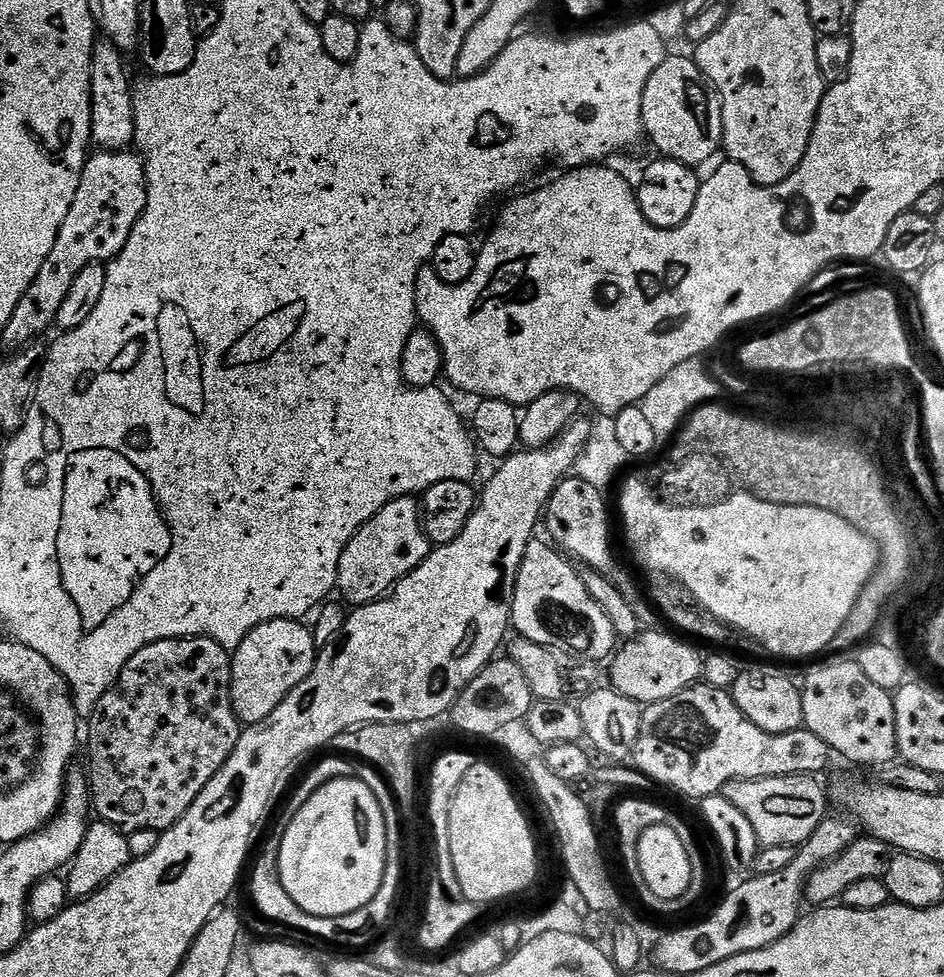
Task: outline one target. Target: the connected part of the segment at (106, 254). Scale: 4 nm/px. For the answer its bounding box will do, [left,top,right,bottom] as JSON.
[2,150,147,350]

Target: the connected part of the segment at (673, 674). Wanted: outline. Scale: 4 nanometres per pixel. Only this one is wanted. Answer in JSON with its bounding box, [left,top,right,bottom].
[609,629,703,706]

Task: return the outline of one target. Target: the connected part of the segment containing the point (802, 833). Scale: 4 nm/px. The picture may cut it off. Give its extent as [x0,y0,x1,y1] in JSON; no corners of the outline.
[722,776,828,848]

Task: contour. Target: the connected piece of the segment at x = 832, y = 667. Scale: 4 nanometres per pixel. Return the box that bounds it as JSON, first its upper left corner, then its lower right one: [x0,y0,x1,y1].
[802,659,898,769]

